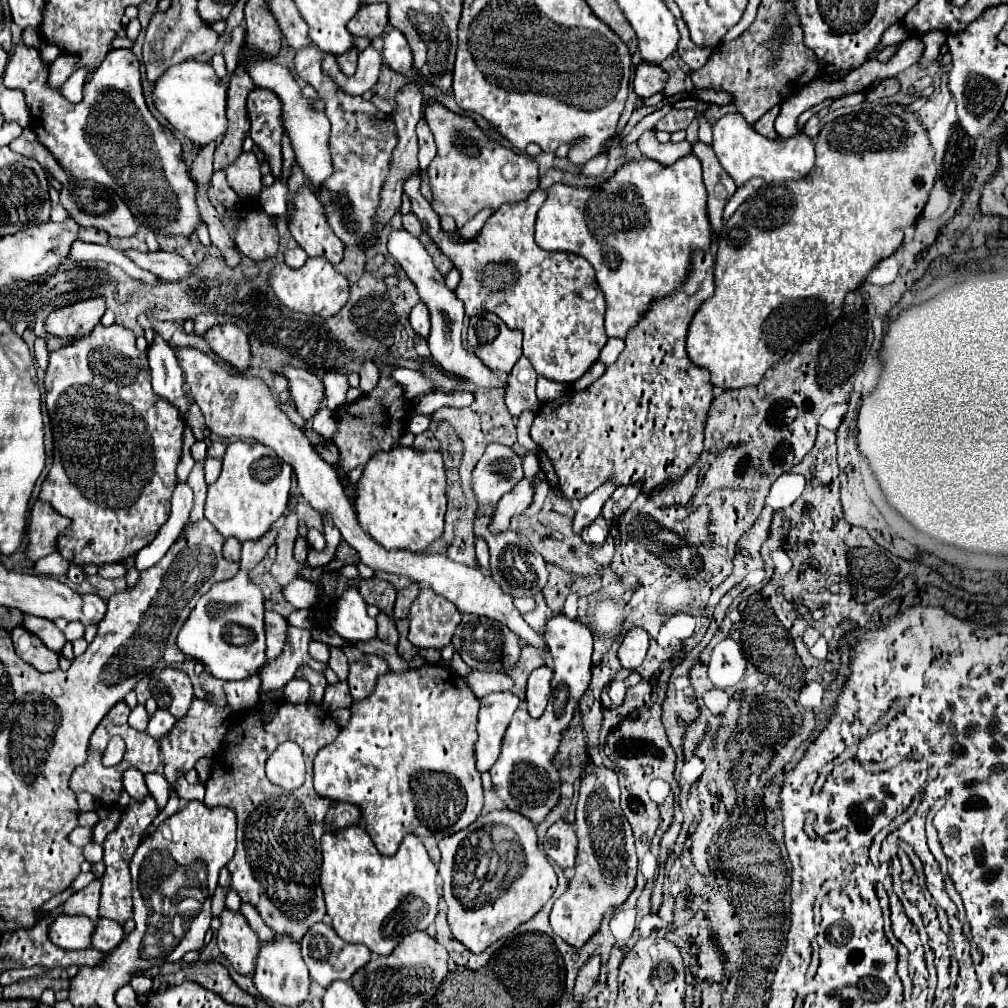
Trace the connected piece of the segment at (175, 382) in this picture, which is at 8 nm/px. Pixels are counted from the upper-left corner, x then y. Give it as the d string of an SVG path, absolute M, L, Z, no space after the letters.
M155 332L153 344L147 356L149 356L149 368L151 368L155 394L159 394L161 398L167 398L185 416L189 408L189 400L183 388L185 378L183 378L183 370L179 368L175 350L171 348L167 340L163 340L161 334Z

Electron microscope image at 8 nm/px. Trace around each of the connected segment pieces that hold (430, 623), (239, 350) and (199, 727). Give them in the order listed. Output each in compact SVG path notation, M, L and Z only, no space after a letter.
M423 588L409 610L409 642L419 648L443 648L459 624L461 612L431 588Z
M221 324L203 334L209 348L239 372L249 368L249 342L247 336L233 324Z
M195 698L191 708L189 708L189 712L181 720L175 722L171 732L157 740L161 756L163 756L165 778L177 790L181 800L185 800L185 802L203 800L205 788L193 788L185 780L185 772L191 770L199 758L203 758L203 756L213 758L213 754L219 752L219 746L223 744L223 736L227 732L227 726L229 726L229 710L227 708L217 708L217 706L213 706L213 704L205 702L205 700Z

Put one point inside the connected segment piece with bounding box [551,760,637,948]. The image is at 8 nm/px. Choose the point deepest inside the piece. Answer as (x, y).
(606, 865)

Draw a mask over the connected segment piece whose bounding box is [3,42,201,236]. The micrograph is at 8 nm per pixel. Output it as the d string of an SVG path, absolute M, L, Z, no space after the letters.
M19 42L9 64L5 68L3 80L7 88L19 88L25 94L25 102L31 112L31 130L37 134L37 140L49 148L61 168L73 174L77 180L95 180L103 186L115 190L131 208L137 222L149 228L153 234L165 236L191 236L197 230L201 218L195 204L195 184L189 178L187 166L181 158L181 144L175 134L163 128L155 116L149 112L143 90L141 90L141 74L139 62L131 50L111 50L101 66L89 76L83 86L83 100L73 104L63 98L59 88L51 88L47 84L49 64L41 60L37 48Z

